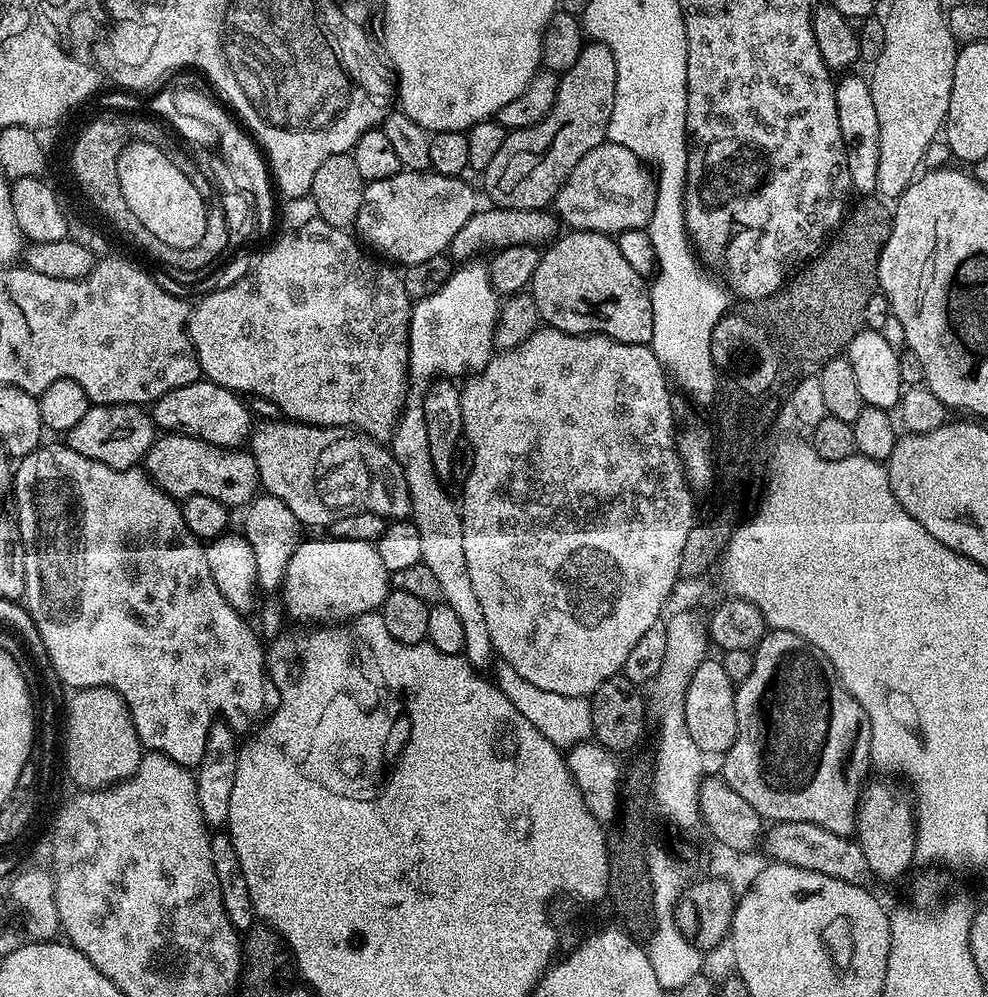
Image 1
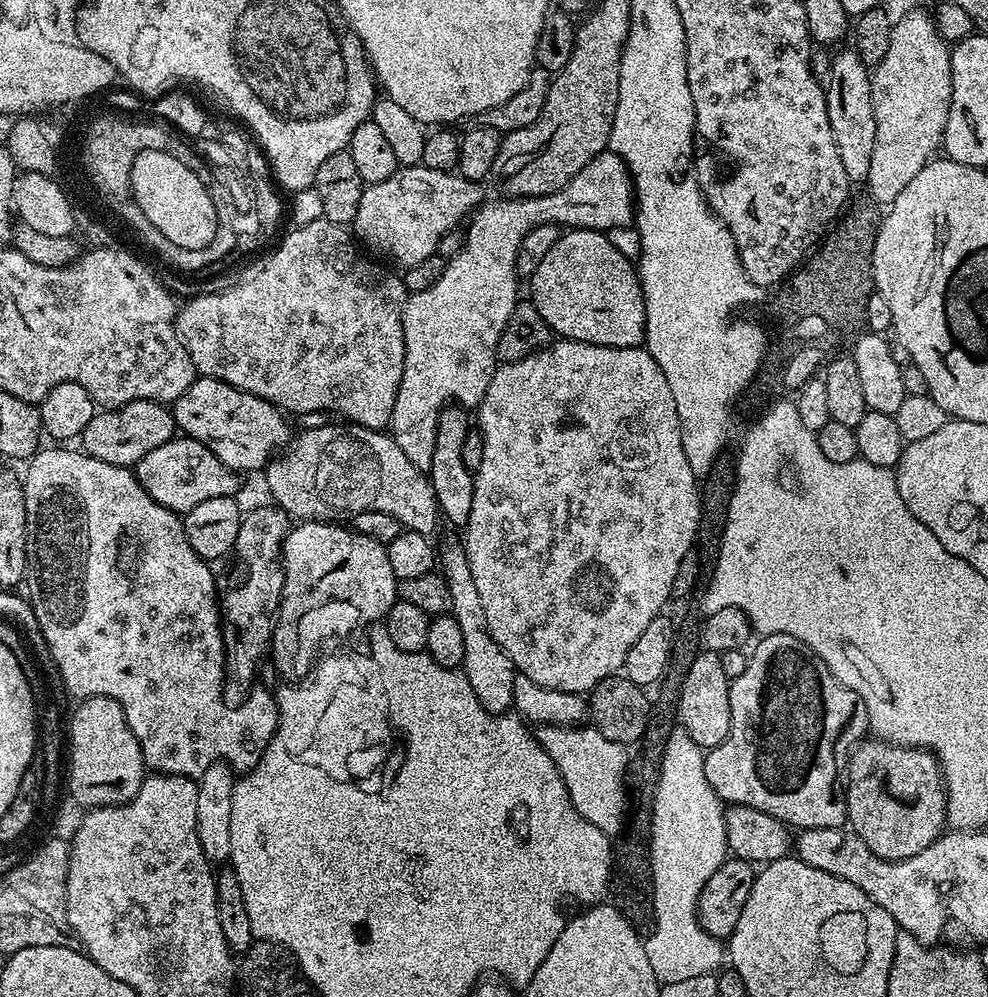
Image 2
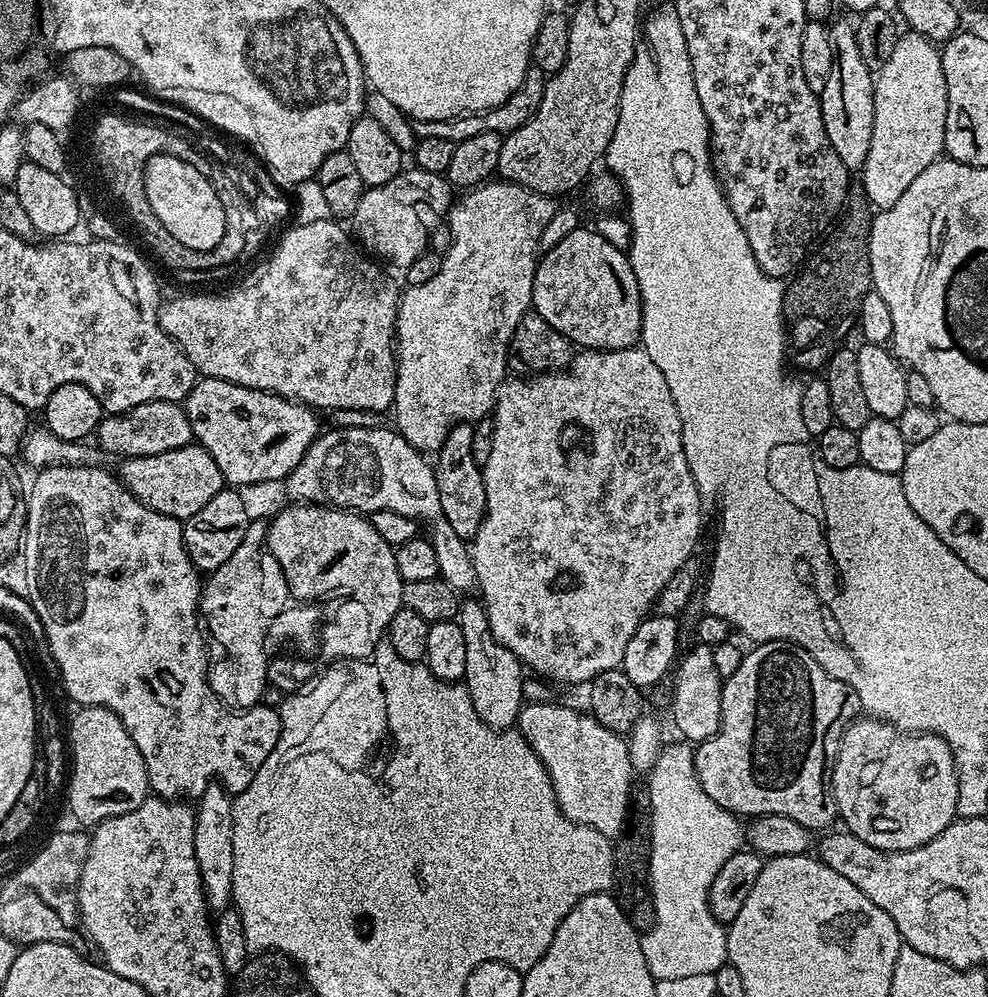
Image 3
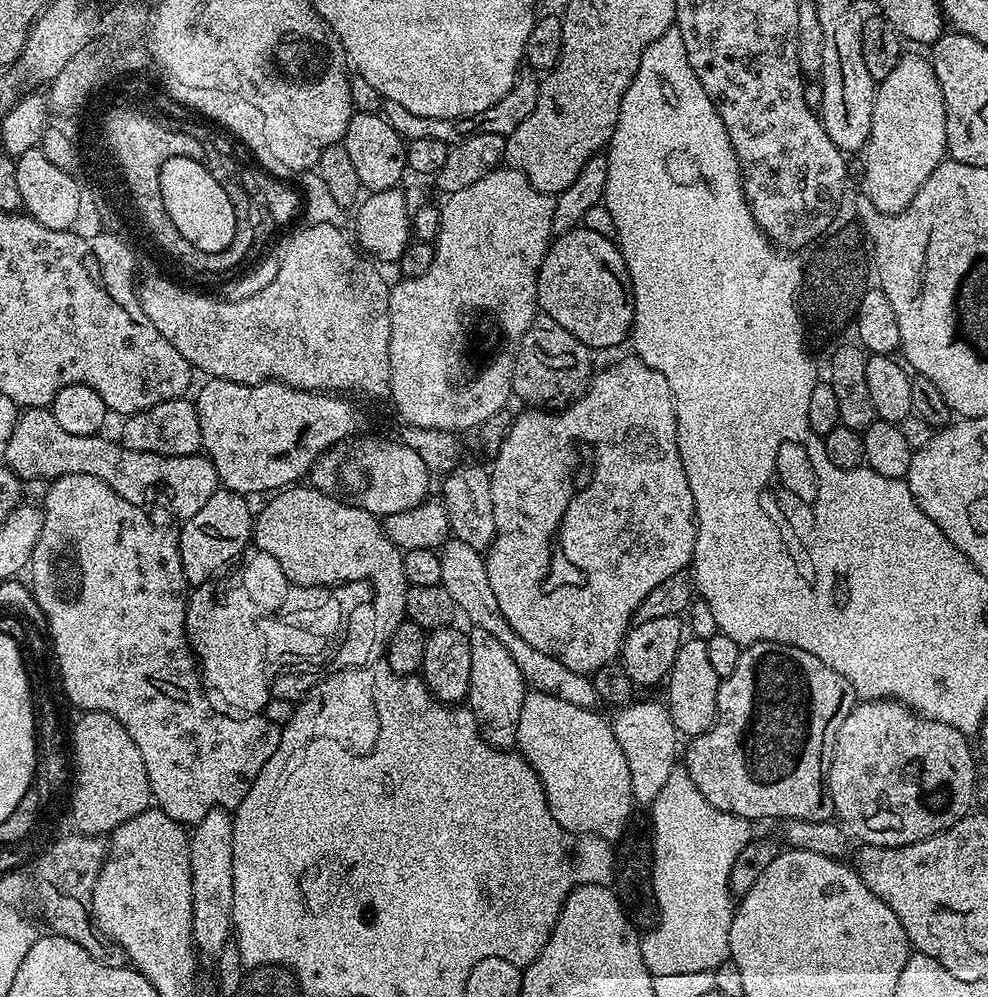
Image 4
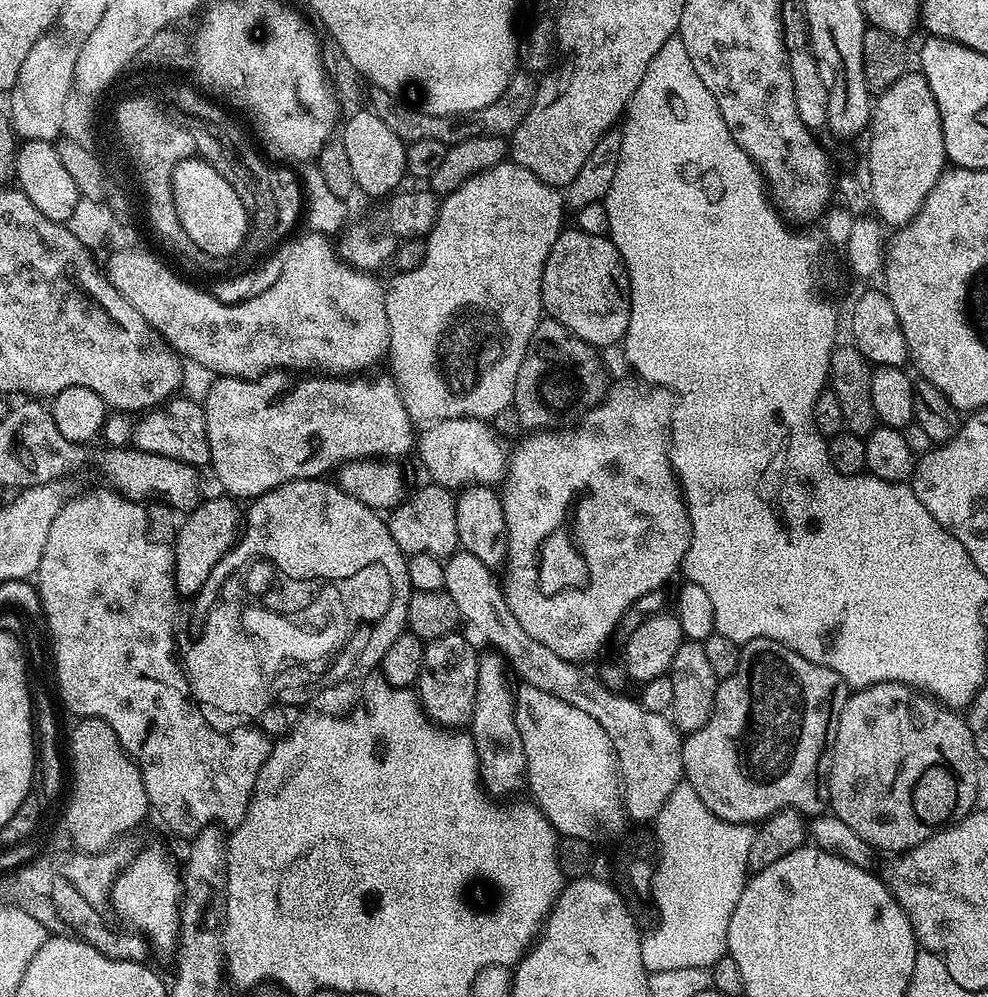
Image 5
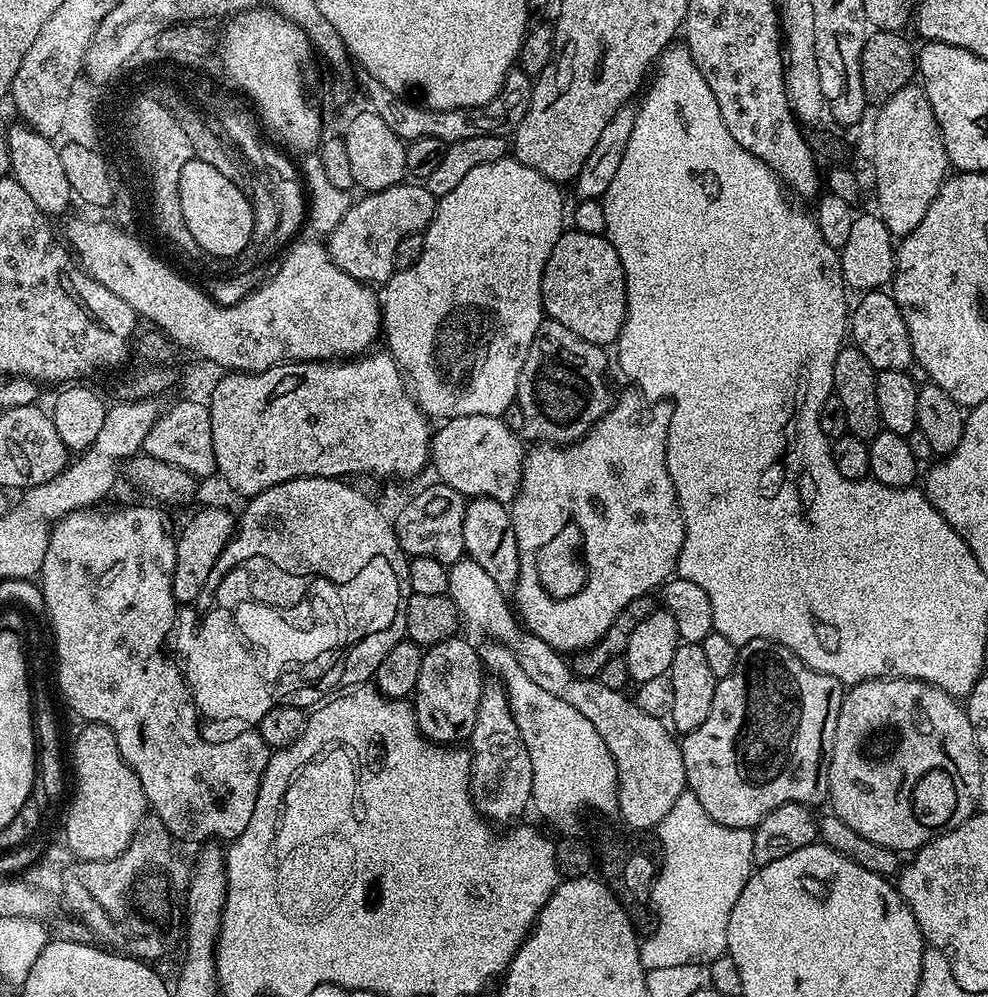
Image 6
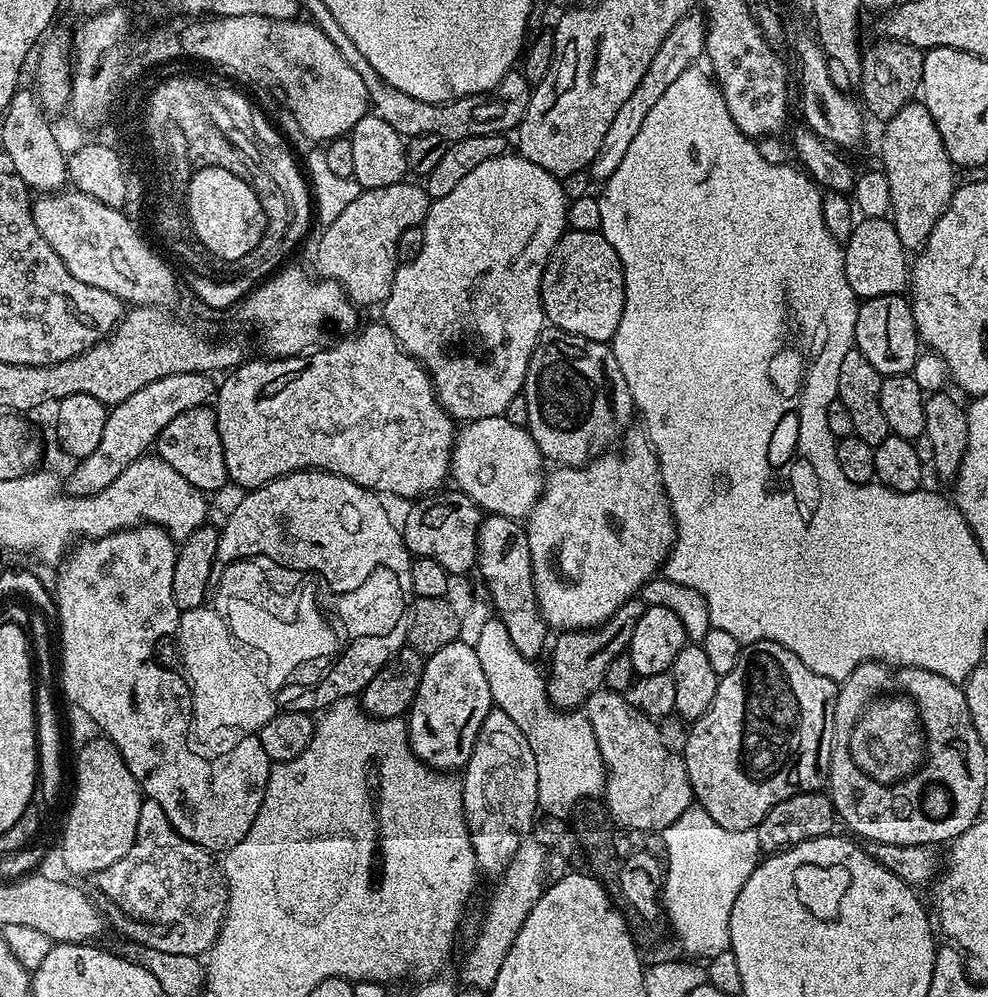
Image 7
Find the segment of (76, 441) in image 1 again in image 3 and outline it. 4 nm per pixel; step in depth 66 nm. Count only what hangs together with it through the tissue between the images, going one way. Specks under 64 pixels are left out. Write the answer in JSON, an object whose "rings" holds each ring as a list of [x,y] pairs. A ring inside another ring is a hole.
{"rings":[[[155,400],[134,406],[125,412],[105,415],[96,427],[94,440],[105,453],[115,458],[162,454],[166,450],[181,448],[193,443],[190,418],[174,400]]]}

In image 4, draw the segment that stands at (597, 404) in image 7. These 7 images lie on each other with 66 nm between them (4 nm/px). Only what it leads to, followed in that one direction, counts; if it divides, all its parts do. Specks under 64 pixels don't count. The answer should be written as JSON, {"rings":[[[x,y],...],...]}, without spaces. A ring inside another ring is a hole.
{"rings":[[[543,314],[537,315],[532,325],[526,330],[526,334],[516,345],[516,361],[512,367],[512,395],[518,401],[525,400],[525,405],[539,406],[544,410],[559,410],[572,403],[577,396],[583,396],[593,375],[593,353],[570,330],[558,326],[554,318]]]}

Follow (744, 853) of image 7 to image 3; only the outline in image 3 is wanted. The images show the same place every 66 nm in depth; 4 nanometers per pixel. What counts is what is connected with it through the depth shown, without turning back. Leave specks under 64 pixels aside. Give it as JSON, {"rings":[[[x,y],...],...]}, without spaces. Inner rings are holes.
{"rings":[[[679,743],[663,745],[658,762],[646,778],[652,803],[650,823],[655,829],[648,868],[654,878],[656,911],[652,927],[641,935],[640,945],[646,966],[657,981],[715,974],[726,963],[728,934],[710,910],[708,891],[718,878],[718,870],[742,848],[741,821],[702,790],[693,745]]]}

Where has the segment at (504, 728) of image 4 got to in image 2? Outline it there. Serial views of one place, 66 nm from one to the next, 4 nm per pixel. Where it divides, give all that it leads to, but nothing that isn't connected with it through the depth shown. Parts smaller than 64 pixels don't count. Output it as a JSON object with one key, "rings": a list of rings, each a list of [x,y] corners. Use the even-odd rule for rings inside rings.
{"rings":[[[463,543],[448,544],[441,547],[438,552],[438,571],[444,577],[446,586],[450,586],[450,598],[452,599],[451,616],[458,622],[462,630],[462,639],[466,654],[462,671],[464,677],[474,686],[474,694],[478,694],[478,700],[490,713],[504,714],[513,707],[514,682],[517,675],[516,667],[510,662],[510,658],[494,642],[490,630],[486,626],[486,610],[482,610],[482,601],[478,590],[474,587],[474,574],[470,574],[468,559],[464,553]]]}

